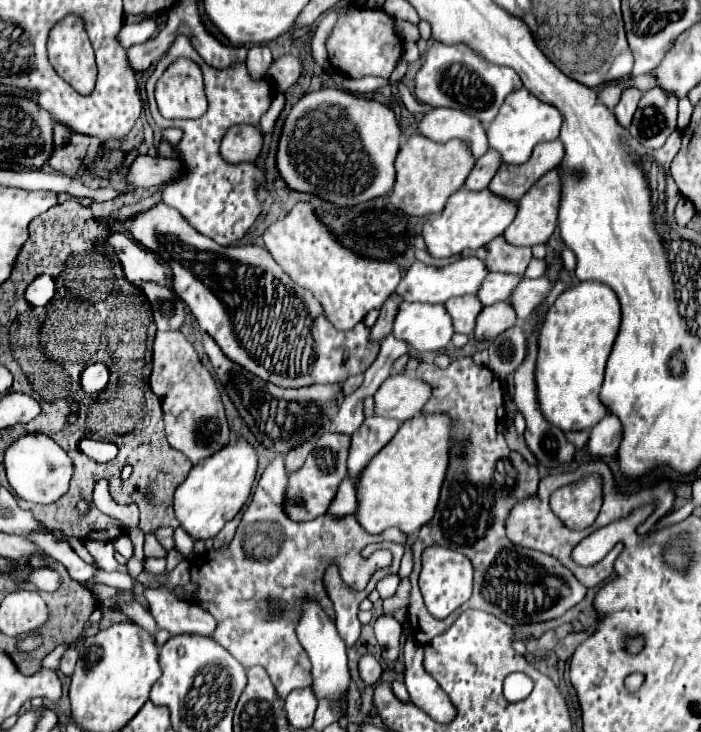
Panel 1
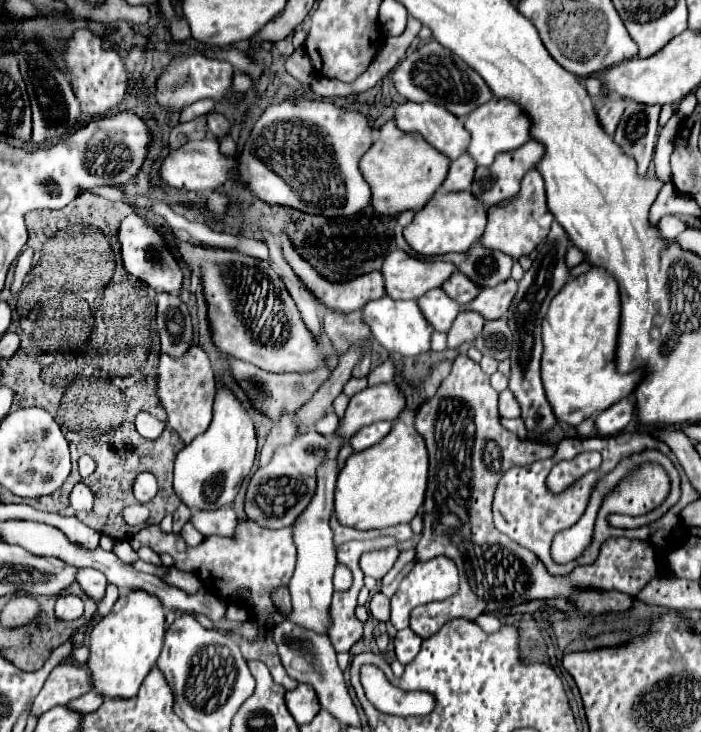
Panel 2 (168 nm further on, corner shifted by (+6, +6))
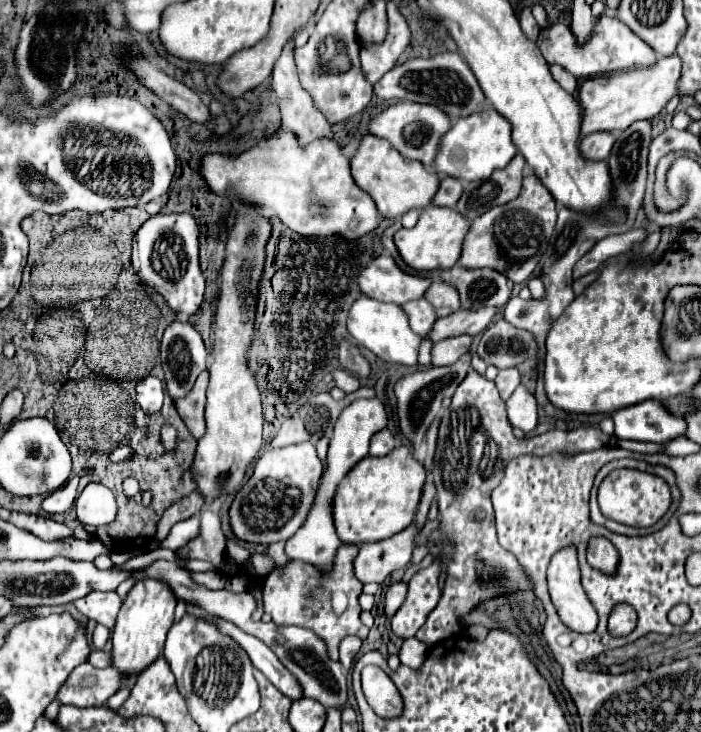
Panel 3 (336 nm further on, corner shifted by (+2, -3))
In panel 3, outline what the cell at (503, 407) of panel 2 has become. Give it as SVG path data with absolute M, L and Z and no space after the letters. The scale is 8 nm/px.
M519 385L507 399L507 415L511 425L523 429L525 433L531 433L537 427L537 403L527 387Z

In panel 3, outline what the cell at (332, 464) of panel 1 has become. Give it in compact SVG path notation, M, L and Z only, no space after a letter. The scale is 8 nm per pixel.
M299 443L265 451L257 459L253 475L243 483L229 507L231 531L237 539L247 543L271 545L275 541L287 541L303 525L315 497L319 477L321 461L313 443Z

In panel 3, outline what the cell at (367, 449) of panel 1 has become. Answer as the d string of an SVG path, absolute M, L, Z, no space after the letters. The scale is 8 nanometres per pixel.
M381 429L379 433L375 433L375 435L371 437L369 455L373 455L373 457L383 457L383 455L387 455L393 447L395 447L395 439L393 439L391 431L389 431L389 429Z

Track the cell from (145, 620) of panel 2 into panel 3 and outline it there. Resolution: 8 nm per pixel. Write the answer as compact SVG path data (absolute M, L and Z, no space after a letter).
M143 577L133 585L133 589L127 593L127 597L123 601L123 607L117 617L117 625L111 633L113 665L119 671L135 677L135 675L139 675L139 671L143 671L147 665L151 665L163 653L165 635L167 635L169 627L173 625L175 605L177 605L175 593L171 593L171 589L167 589L167 585L163 585L161 581Z

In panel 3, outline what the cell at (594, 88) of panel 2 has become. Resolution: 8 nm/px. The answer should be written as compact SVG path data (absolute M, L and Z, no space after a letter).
M549 65L549 71L551 71L553 79L555 79L563 89L567 89L569 93L575 93L575 91L577 91L577 81L575 81L575 77L573 77L569 71L565 71L565 69L559 67L559 65Z

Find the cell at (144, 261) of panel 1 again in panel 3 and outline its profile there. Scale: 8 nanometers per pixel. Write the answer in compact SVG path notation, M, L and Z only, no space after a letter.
M159 213L147 219L133 239L131 265L137 277L153 287L179 315L193 315L205 293L205 279L199 267L199 225L189 213Z

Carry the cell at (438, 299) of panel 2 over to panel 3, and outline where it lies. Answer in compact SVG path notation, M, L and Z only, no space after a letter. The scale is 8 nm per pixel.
M425 299L409 301L407 305L401 305L401 309L403 309L403 311L407 313L407 317L409 317L409 327L411 327L417 335L421 335L421 337L425 337L425 335L429 333L431 325L433 325L435 319L437 319L433 307L431 307Z

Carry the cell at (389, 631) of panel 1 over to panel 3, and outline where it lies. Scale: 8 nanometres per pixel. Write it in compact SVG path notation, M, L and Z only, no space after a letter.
M393 581L387 589L387 595L385 595L385 615L387 617L393 617L395 611L401 607L401 603L405 601L405 595L407 595L407 583L405 581Z

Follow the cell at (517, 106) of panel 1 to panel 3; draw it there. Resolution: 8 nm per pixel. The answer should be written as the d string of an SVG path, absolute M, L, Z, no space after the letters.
M487 109L471 113L471 117L457 119L447 135L441 137L439 151L435 155L435 171L441 177L455 177L465 183L487 179L495 169L503 169L515 153L517 149L511 141L511 123L503 115L495 113L495 109Z

